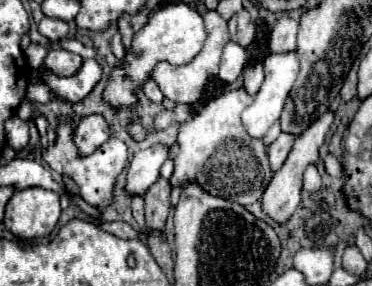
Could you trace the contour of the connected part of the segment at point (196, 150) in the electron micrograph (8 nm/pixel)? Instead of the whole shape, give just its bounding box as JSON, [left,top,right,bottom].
[170,87,272,205]

